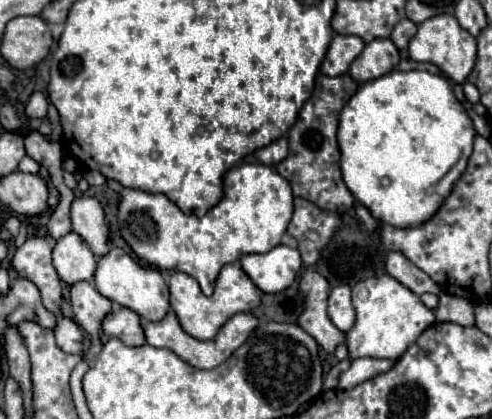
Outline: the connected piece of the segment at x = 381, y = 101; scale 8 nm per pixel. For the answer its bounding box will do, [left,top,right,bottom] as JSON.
[338,69,474,227]

